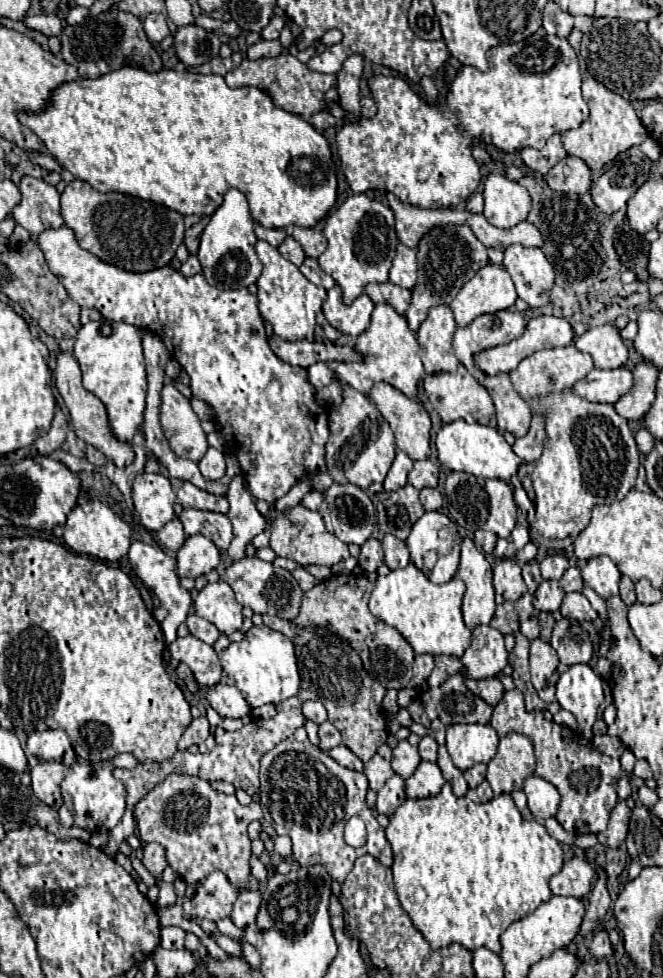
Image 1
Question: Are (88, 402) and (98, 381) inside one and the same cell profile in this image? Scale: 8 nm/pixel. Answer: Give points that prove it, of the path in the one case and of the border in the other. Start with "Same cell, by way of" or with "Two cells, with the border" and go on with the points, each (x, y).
Two cells, with the border (73, 353), (81, 369), (83, 386), (88, 391), (94, 393), (104, 403), (104, 407), (106, 407), (110, 429), (114, 437), (121, 442), (133, 443)

